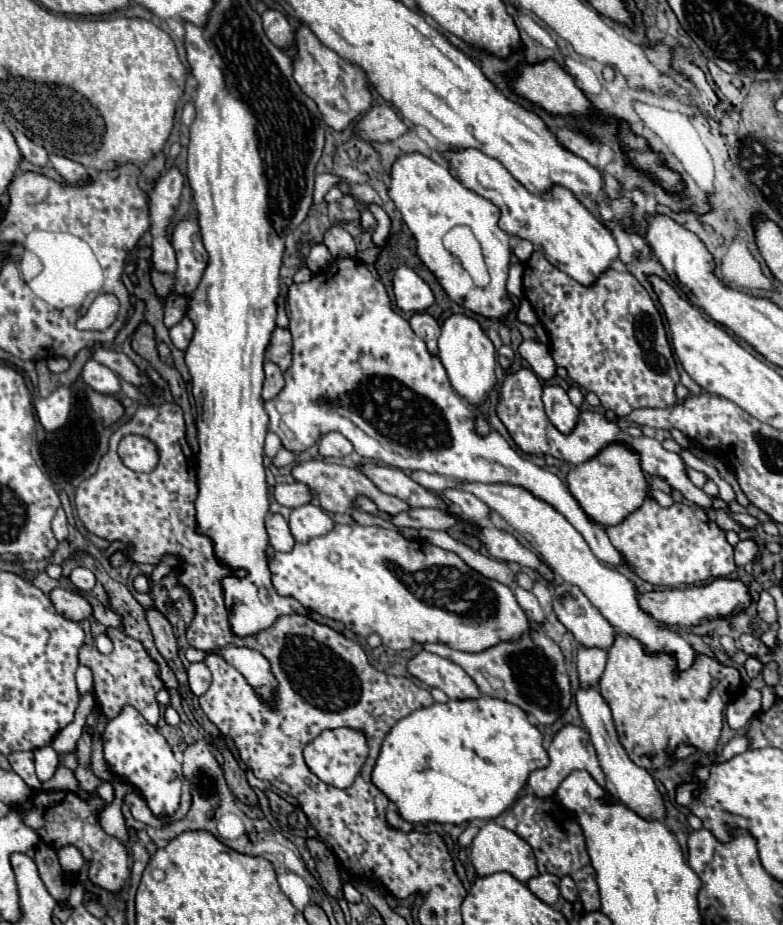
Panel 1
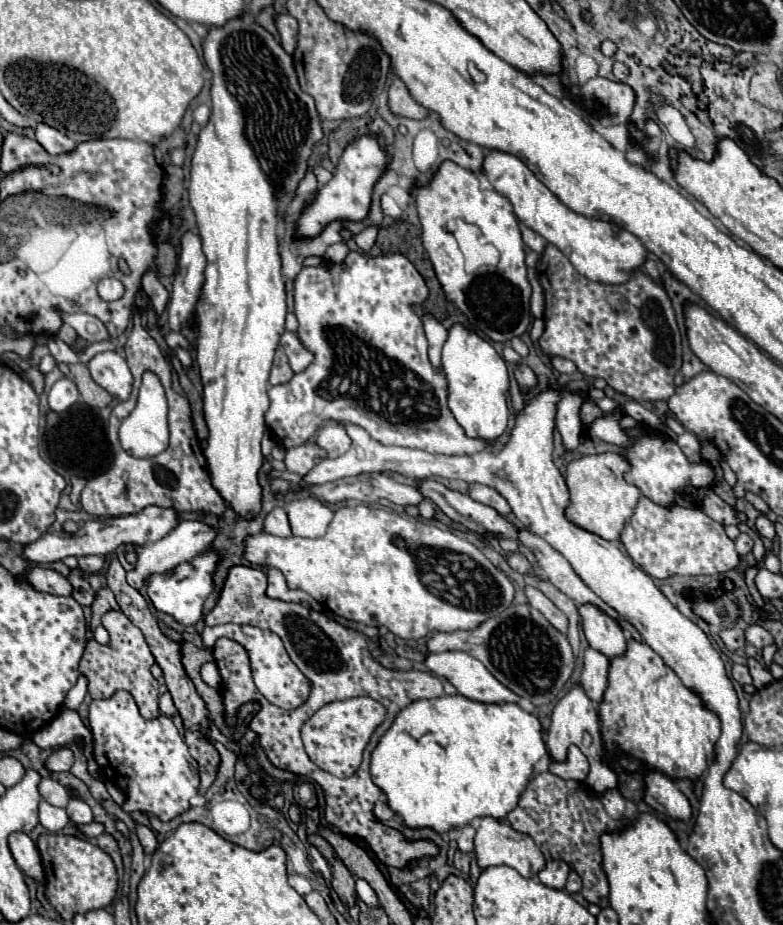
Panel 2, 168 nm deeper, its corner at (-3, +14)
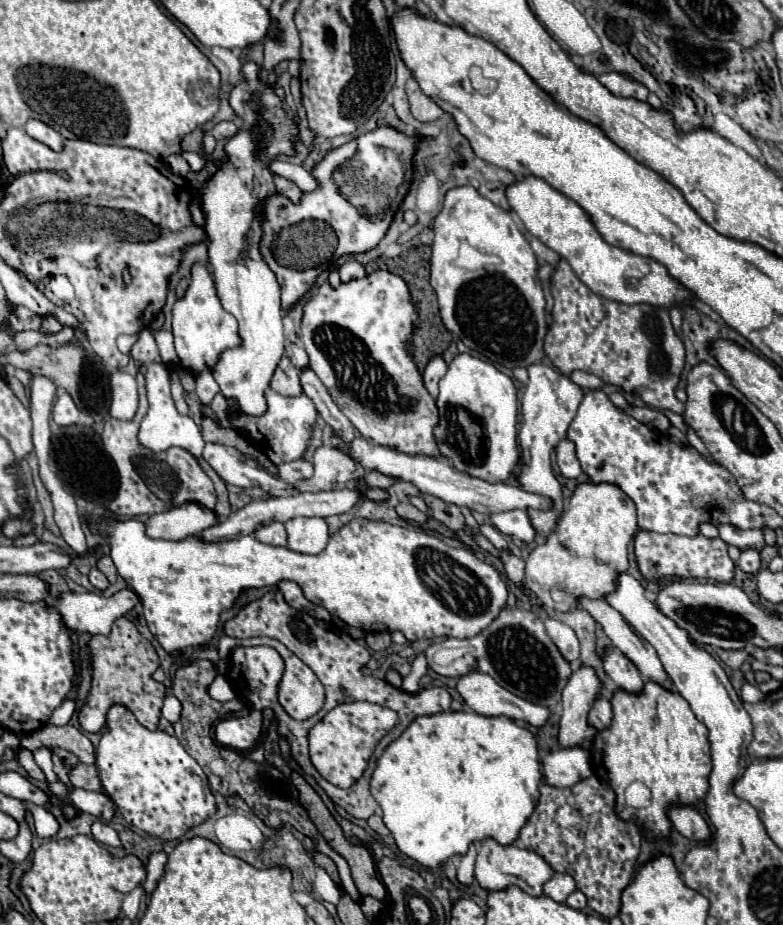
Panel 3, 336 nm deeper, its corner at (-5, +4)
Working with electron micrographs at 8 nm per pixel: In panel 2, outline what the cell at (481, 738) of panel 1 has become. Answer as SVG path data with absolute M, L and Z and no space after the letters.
M456 693L456 695L442 695L436 699L426 699L426 701L414 701L414 705L408 705L406 709L402 709L398 713L398 717L394 719L392 727L382 735L380 743L372 751L370 773L372 773L372 781L386 793L390 809L396 811L408 827L432 827L434 831L442 833L442 831L448 831L454 827L462 827L476 817L490 815L496 819L504 819L506 813L516 807L520 793L526 789L534 763L546 753L548 751L546 751L546 743L542 739L542 725L538 721L538 717L526 713L518 703L480 703L480 701L472 701L472 699Z

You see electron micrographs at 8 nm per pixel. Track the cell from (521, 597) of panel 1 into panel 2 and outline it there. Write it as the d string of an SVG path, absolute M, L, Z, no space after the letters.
M526 587L524 593L526 593L526 597L528 597L528 603L530 603L534 609L538 609L560 633L566 633L566 629L568 629L568 619L566 619L566 615L564 615L540 589L536 589L536 587Z

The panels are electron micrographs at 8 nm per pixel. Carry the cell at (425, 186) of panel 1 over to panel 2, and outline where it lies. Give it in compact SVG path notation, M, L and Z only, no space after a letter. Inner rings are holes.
M444 161L426 185L414 185L412 197L422 225L422 245L430 255L446 297L464 313L468 327L498 343L520 337L530 327L530 283L526 279L524 243L510 201L492 189L482 189L472 171L454 161ZM456 219L474 223L486 233L486 241L500 251L496 267L486 267L486 273L476 275L464 271L464 259L454 237Z

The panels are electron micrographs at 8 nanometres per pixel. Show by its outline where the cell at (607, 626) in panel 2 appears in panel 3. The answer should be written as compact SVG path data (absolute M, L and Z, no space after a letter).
M614 649L606 651L604 669L608 677L626 693L640 693L644 689L644 679L636 669L636 665L628 657L616 653Z

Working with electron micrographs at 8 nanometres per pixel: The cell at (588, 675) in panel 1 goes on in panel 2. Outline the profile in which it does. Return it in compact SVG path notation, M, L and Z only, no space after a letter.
M588 647L584 651L582 689L596 703L602 701L602 693L604 693L604 689L608 685L608 667L610 667L610 659L604 653L598 653L592 647Z

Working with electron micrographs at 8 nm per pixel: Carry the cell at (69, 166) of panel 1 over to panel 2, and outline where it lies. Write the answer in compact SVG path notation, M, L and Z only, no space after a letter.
M38 125L36 127L36 141L50 153L50 155L64 155L76 149L76 143L70 141L64 133L48 127L48 125Z

